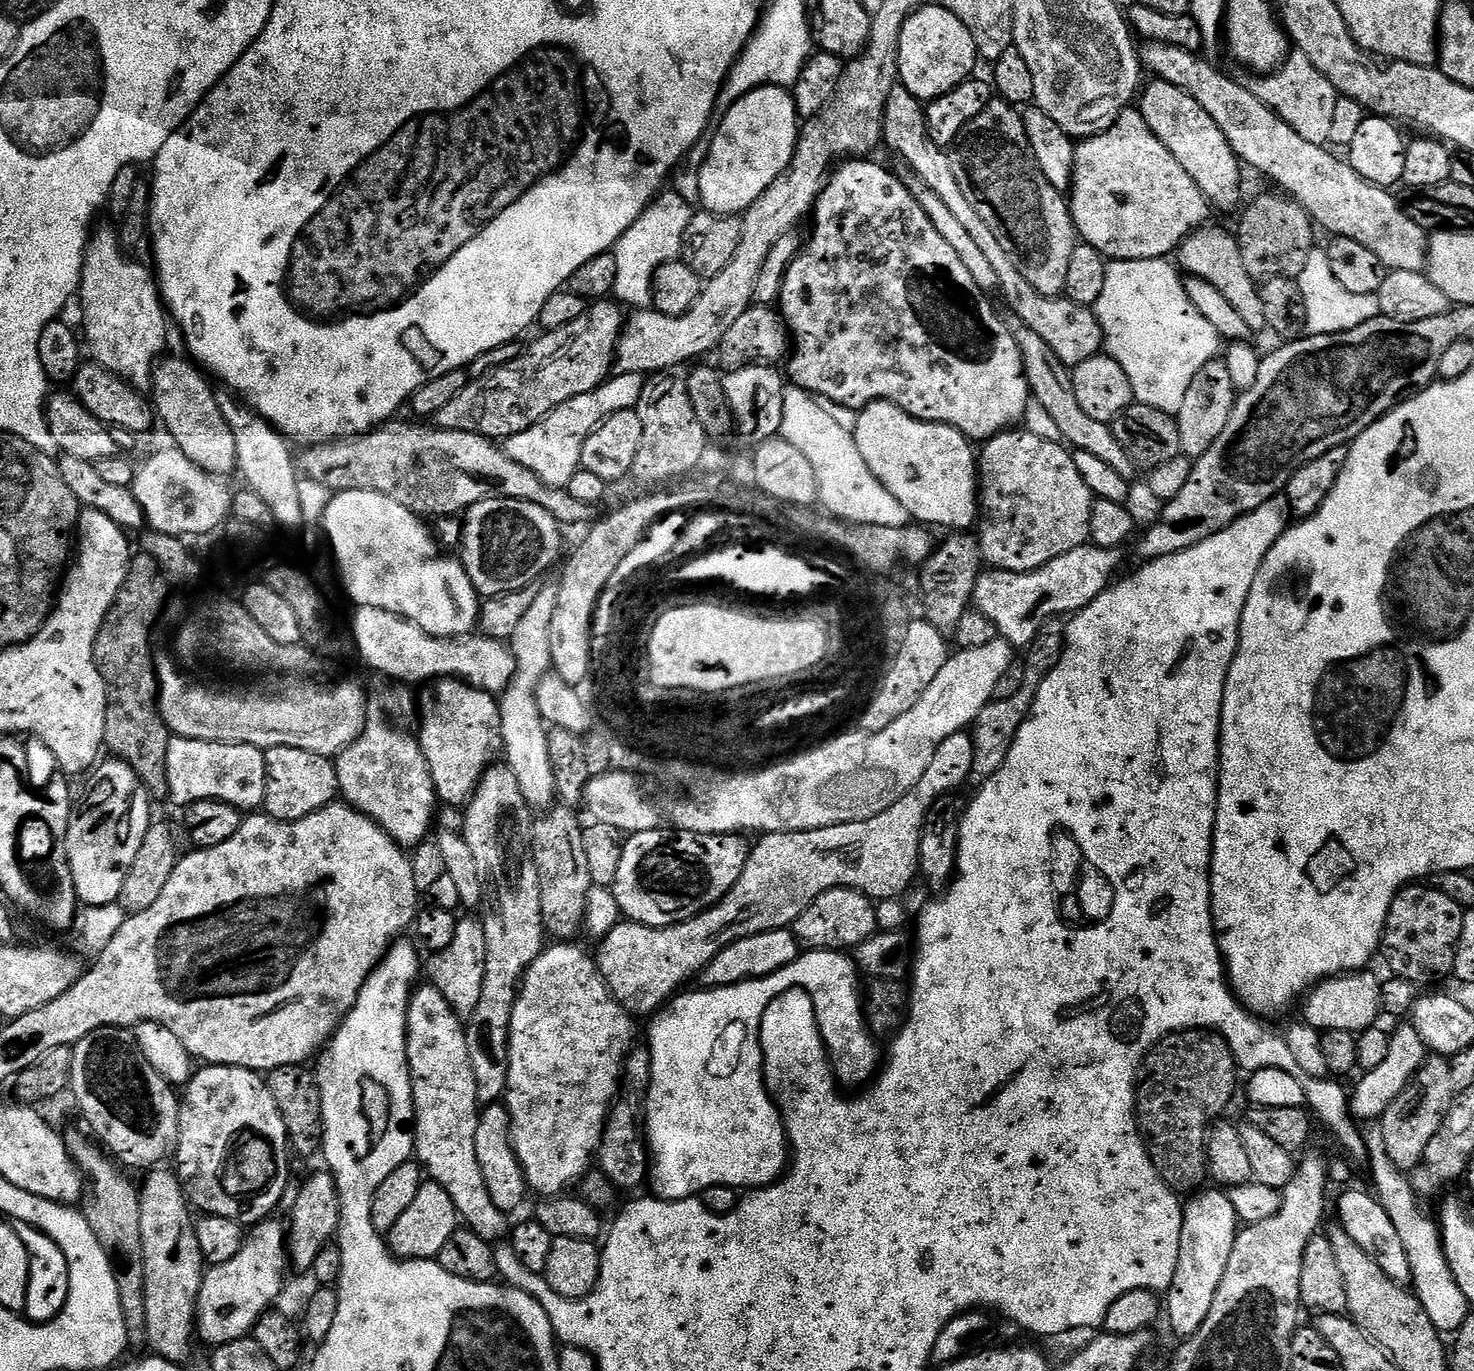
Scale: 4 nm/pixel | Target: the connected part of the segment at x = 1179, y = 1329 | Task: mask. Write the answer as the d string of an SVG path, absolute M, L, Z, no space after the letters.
M1218 1188L1205 1189L1193 1195L1185 1203L1182 1238L1180 1239L1178 1269L1174 1281L1166 1293L1166 1316L1173 1332L1185 1340L1197 1332L1198 1326L1210 1314L1214 1295L1226 1274L1230 1253L1237 1240L1240 1223L1225 1191Z

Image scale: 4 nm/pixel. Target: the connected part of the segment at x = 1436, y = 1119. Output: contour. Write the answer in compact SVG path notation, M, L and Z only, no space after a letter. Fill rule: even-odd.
M1429 1055L1406 1090L1398 1094L1398 1098L1382 1117L1386 1154L1390 1154L1390 1162L1394 1162L1400 1172L1411 1174L1424 1161L1426 1146L1430 1146L1434 1134L1438 1134L1450 1106L1456 1103L1457 1095L1451 1059L1447 1056Z

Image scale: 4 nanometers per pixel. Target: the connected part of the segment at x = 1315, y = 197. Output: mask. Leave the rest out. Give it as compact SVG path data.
M1145 43L1138 52L1140 63L1153 73L1155 79L1165 80L1178 86L1218 122L1218 130L1226 134L1226 142L1234 150L1241 165L1253 168L1264 176L1269 176L1277 189L1288 193L1301 203L1322 229L1332 232L1333 237L1354 238L1362 242L1366 250L1371 250L1382 258L1385 269L1397 272L1410 270L1424 272L1428 262L1429 233L1418 226L1404 212L1401 201L1392 197L1387 188L1366 182L1353 170L1347 159L1335 156L1335 151L1325 145L1306 142L1298 138L1298 133L1270 106L1266 106L1253 94L1246 83L1231 80L1224 72L1219 72L1203 55L1179 48L1173 44Z

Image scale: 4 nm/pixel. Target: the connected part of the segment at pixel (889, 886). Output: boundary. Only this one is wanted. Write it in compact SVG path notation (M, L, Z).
M967 731L958 734L950 734L950 738L946 738L946 742L942 742L942 746L938 746L938 750L934 750L934 759L930 761L930 766L926 766L926 774L922 774L922 778L918 778L918 786L914 786L906 794L902 794L902 798L898 798L898 802L894 802L894 806L890 806L890 810L882 810L882 814L874 814L874 818L866 818L862 822L846 822L838 826L826 826L818 830L806 830L805 832L769 832L761 835L757 844L751 845L748 861L742 870L742 874L738 878L738 882L734 882L734 886L730 889L720 903L714 908L708 908L704 912L700 912L694 918L690 918L681 924L675 924L669 928L651 928L645 924L634 924L631 922L621 922L616 925L614 930L610 930L610 934L606 934L599 941L600 956L598 955L598 967L602 978L608 984L608 989L612 991L612 997L617 1000L624 1009L633 1017L639 1016L651 1017L653 1014L659 1013L685 987L683 986L687 980L695 981L703 972L705 966L713 960L717 954L728 944L738 942L747 936L754 934L762 934L763 932L773 932L779 928L791 929L792 923L800 917L810 906L810 902L814 902L814 898L818 898L826 890L834 890L835 888L853 888L856 892L860 892L863 896L869 896L874 902L881 900L894 900L903 897L904 891L912 884L912 879L917 879L918 869L920 867L920 859L918 858L918 838L922 834L922 826L926 814L930 810L930 806L934 806L934 802L938 798L955 793L955 788L960 788L968 780L968 775L973 775L974 766L974 742L971 735Z

